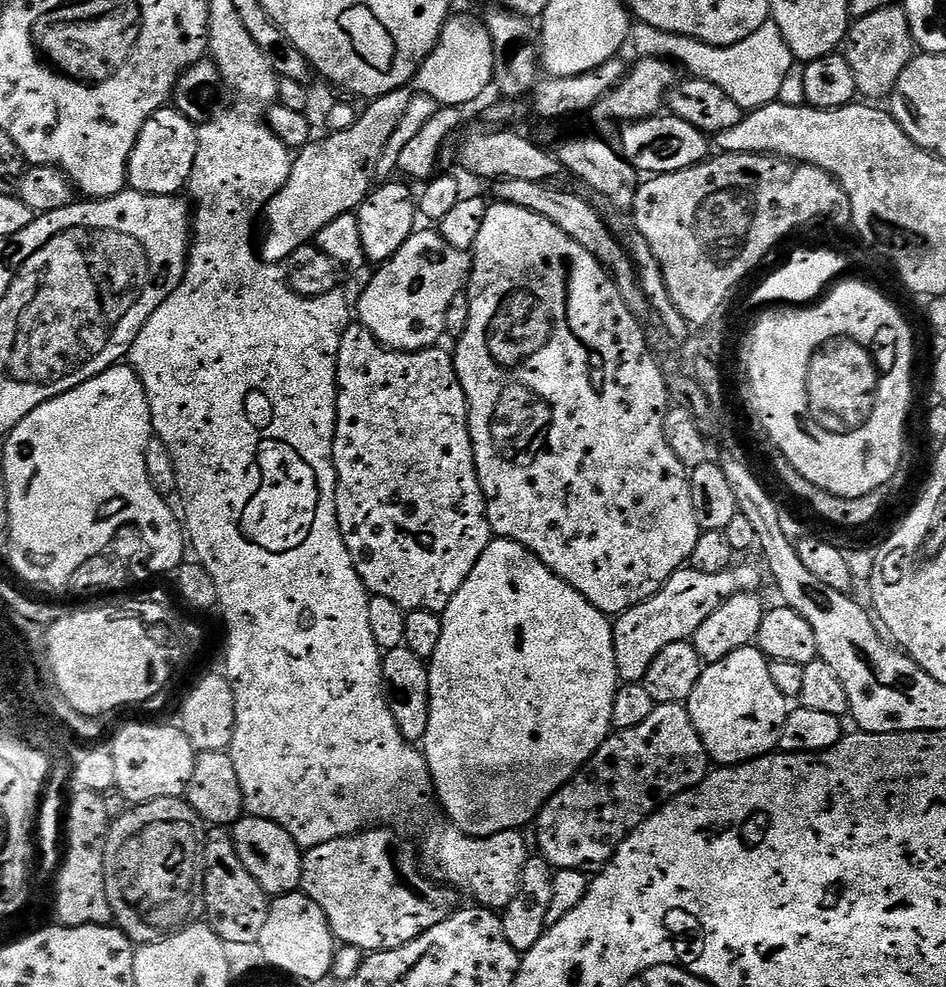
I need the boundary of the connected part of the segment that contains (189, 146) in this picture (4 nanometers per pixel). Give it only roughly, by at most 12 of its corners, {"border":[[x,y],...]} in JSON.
{"border":[[175,107],[148,117],[130,154],[127,187],[183,193],[198,128]]}

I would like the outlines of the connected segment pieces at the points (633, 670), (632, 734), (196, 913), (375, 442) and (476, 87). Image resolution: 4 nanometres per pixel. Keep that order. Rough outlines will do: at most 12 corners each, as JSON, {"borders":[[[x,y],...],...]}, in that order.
{"borders":[[[678,569],[612,625],[621,681],[639,684],[760,572]],[[684,704],[616,730],[544,801],[539,855],[595,874],[710,757]],[[183,799],[109,827],[115,927],[153,944],[205,915],[206,825]],[[359,322],[336,513],[372,596],[442,614],[494,538],[444,346]],[[449,15],[415,89],[467,107],[495,79],[485,21]]]}

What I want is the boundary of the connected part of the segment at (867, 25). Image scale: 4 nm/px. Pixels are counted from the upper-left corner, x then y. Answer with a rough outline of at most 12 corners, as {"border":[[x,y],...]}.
{"border":[[903,7],[859,17],[846,37],[856,91],[891,97],[914,55]]}

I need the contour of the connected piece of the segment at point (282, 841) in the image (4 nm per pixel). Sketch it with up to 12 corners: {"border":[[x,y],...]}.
{"border":[[243,815],[234,850],[270,898],[297,891],[302,849],[278,822]]}

